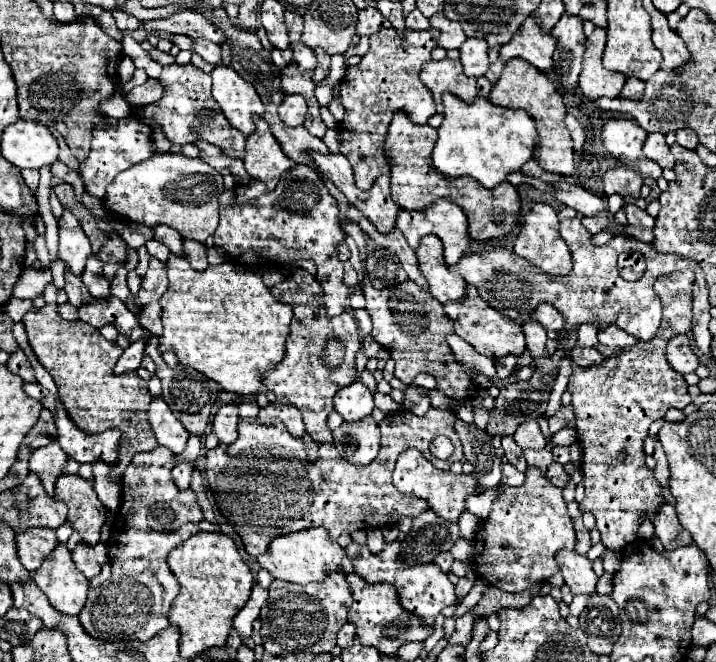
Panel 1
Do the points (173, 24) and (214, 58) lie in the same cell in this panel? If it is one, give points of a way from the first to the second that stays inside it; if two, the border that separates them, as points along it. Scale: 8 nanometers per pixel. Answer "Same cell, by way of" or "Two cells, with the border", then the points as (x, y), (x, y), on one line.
Two cells, with the border (192, 39), (204, 38), (208, 41), (213, 41), (214, 43), (221, 44)

